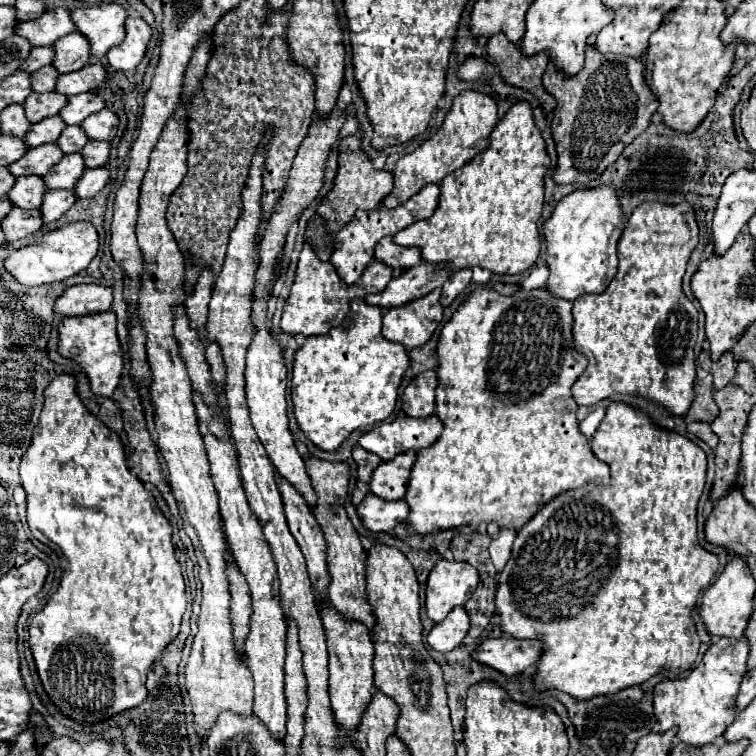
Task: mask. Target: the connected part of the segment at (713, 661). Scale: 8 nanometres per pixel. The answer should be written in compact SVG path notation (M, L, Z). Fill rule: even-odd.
M720 638L706 650L702 662L686 678L662 680L660 684L656 684L654 716L660 724L660 732L676 726L678 728L676 738L696 748L712 744L718 736L722 736L728 724L732 724L732 720L738 714L734 710L734 700L746 674L746 658L748 658L748 644L744 638L738 640L736 644L730 644L728 638Z

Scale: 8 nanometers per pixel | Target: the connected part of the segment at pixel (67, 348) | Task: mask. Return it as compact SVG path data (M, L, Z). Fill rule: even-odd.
M102 312L96 316L64 317L58 324L58 352L82 366L90 380L90 390L98 396L112 396L122 374L122 348L116 336L116 316Z

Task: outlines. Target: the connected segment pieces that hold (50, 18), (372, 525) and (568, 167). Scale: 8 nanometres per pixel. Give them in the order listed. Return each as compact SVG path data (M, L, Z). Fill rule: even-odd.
M54 8L36 20L16 24L16 34L30 40L32 46L52 46L60 36L66 36L74 30L76 26L70 20L70 10L64 8Z
M368 494L358 506L356 512L368 532L386 532L394 530L408 516L408 504L404 500L388 502L380 500L374 494Z
M588 46L586 50L586 64L576 76L564 76L560 72L546 72L542 78L542 84L548 94L554 96L556 108L552 112L552 138L556 142L558 152L558 164L552 174L552 180L556 184L588 184L594 178L598 178L610 164L618 160L618 156L624 152L624 148L640 136L648 124L652 114L656 112L656 96L644 82L644 66L642 60L626 58L626 56L614 56L608 58L606 54L600 54L594 46Z

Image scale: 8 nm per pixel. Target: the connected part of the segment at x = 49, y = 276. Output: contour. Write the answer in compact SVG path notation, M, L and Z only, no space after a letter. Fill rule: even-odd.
M90 222L66 224L58 230L46 232L38 242L14 250L4 258L4 268L8 274L16 278L16 282L24 286L42 286L56 280L66 280L78 272L82 272L92 258L98 254L98 234Z

